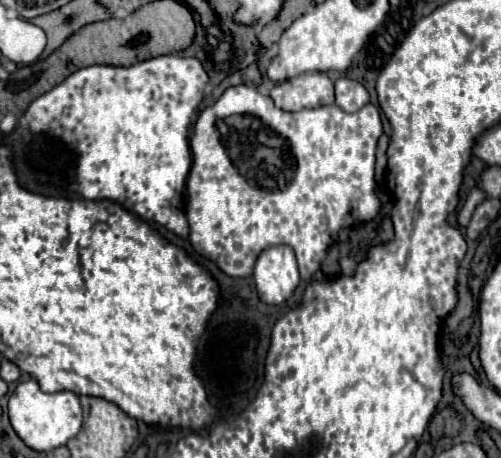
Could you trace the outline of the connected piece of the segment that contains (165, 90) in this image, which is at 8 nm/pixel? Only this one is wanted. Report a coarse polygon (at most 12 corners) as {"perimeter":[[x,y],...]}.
{"perimeter":[[197,57],[71,73],[25,111],[73,191],[179,237]]}

